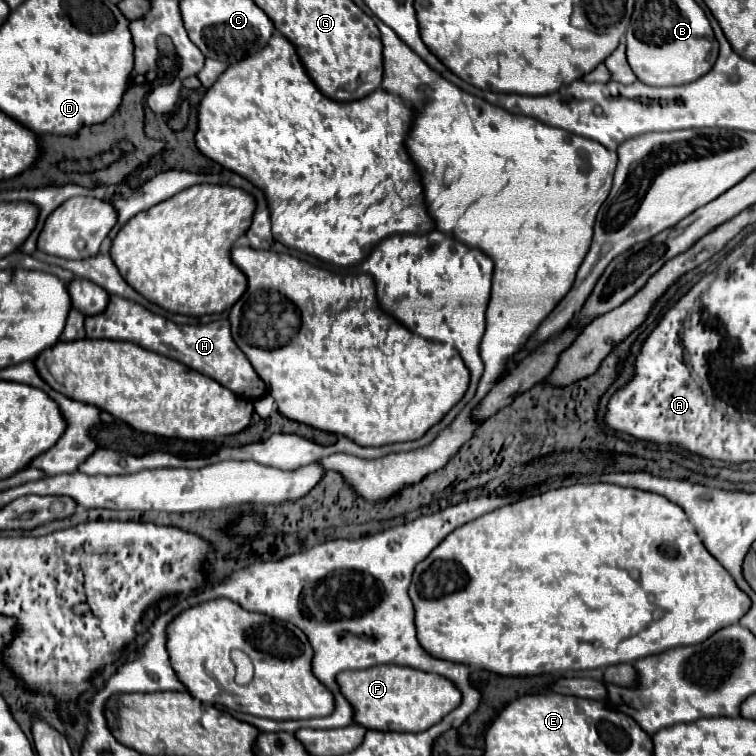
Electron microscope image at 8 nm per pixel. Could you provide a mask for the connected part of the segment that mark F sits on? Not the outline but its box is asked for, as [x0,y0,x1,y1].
[335,665,461,733]

